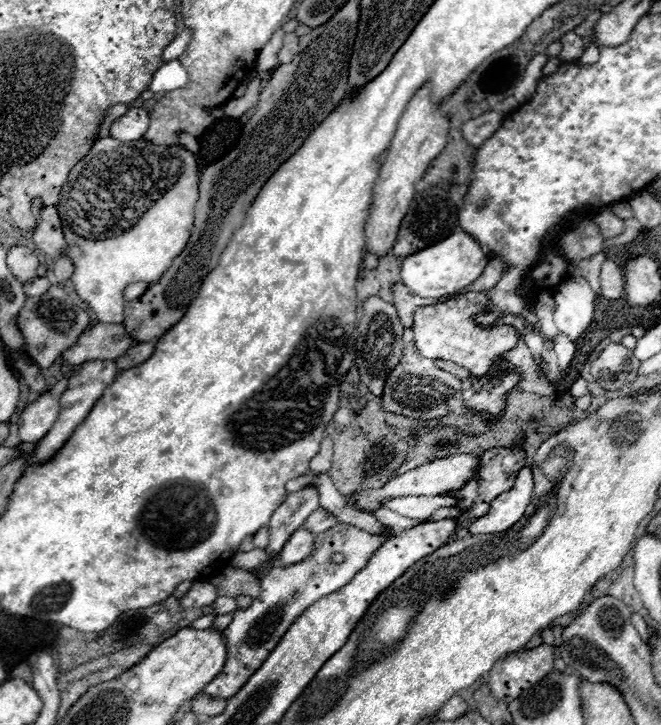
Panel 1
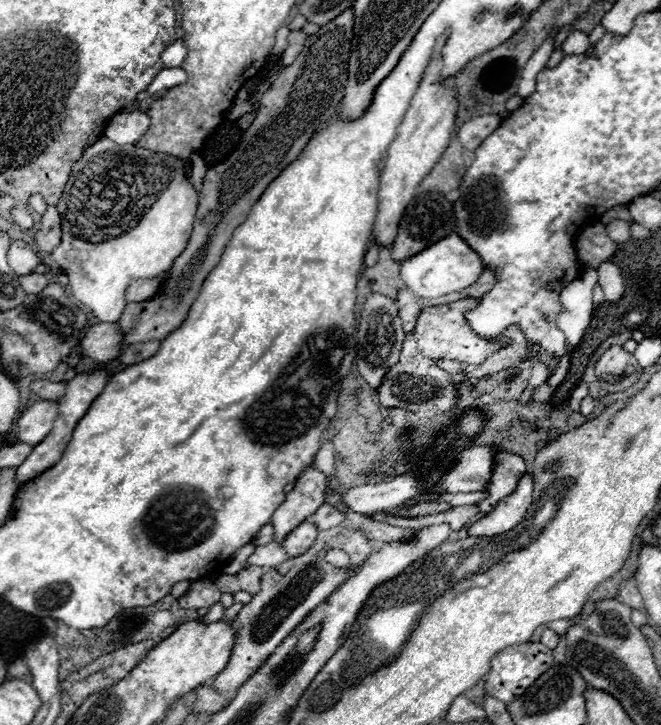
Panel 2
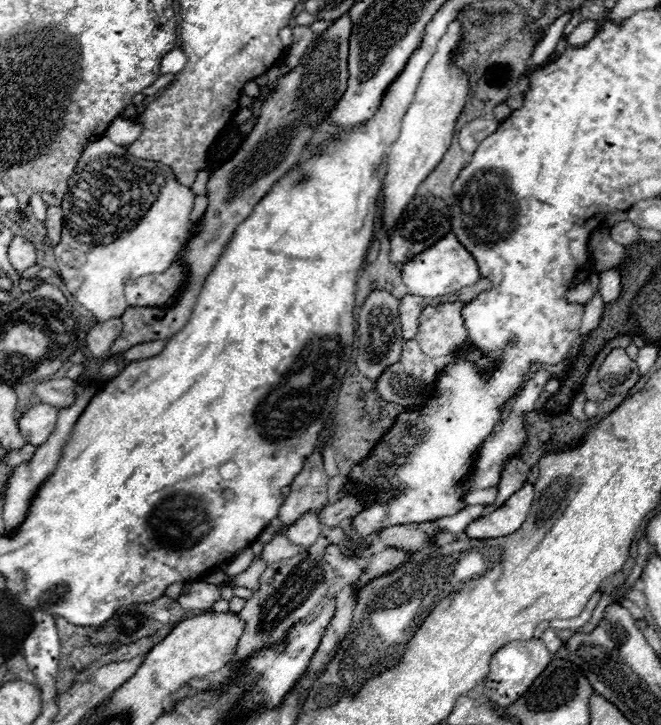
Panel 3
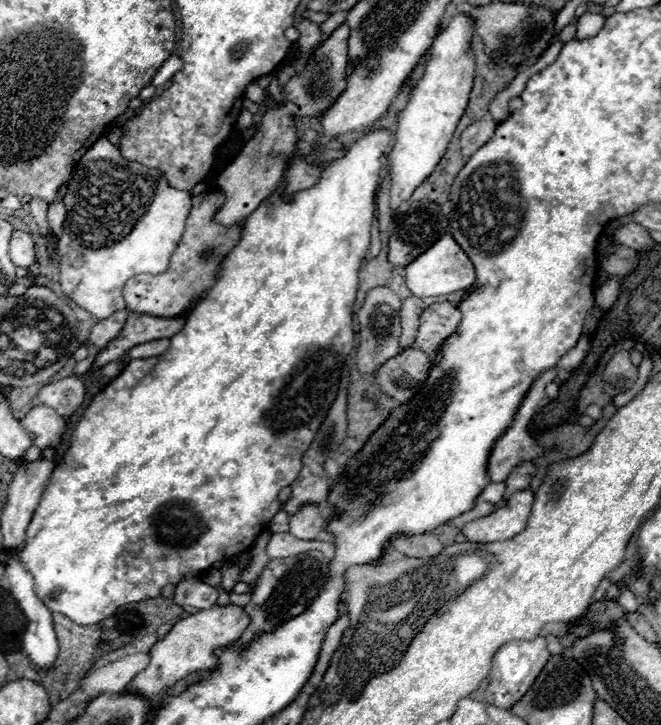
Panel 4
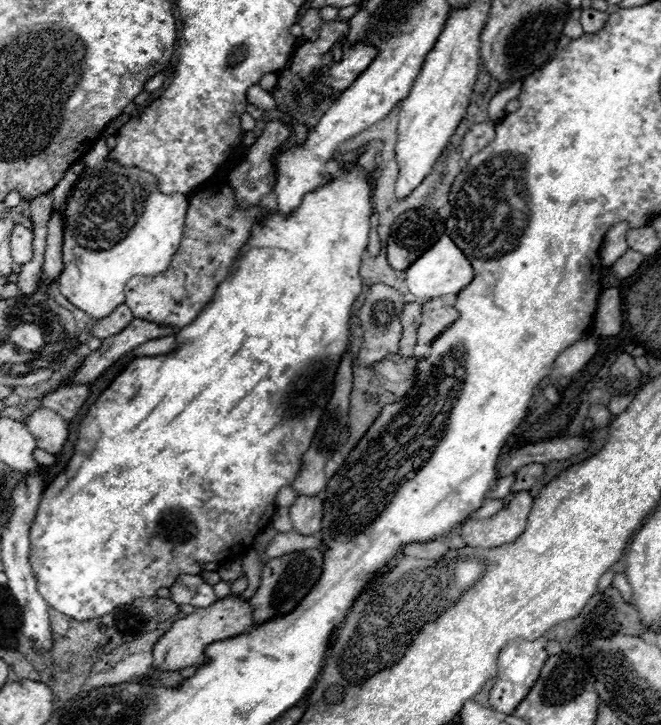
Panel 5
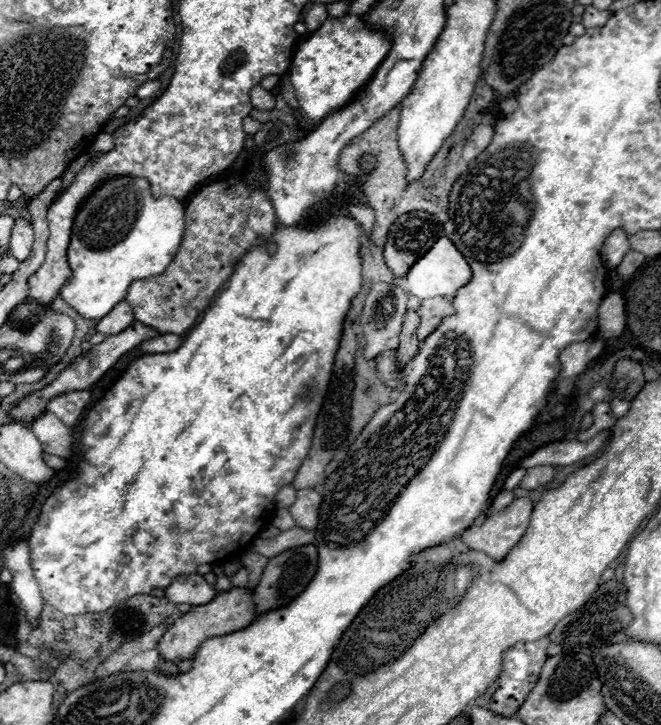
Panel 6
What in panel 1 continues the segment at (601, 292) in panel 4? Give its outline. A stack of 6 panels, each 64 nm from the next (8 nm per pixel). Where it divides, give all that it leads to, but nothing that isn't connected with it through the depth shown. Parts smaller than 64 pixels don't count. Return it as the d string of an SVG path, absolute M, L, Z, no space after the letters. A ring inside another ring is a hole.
M604 260L604 266L600 270L600 282L602 282L602 296L608 300L618 300L624 292L624 276L622 268L614 264L612 260Z

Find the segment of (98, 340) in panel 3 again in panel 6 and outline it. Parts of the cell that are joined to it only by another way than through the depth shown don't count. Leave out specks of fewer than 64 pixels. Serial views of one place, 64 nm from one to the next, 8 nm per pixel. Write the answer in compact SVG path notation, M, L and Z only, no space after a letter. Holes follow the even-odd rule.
M122 300L122 304L116 304L112 308L110 314L106 314L98 324L96 330L110 336L110 334L118 334L122 330L126 330L132 322L134 322L134 312L130 308L130 304L126 304L126 300Z

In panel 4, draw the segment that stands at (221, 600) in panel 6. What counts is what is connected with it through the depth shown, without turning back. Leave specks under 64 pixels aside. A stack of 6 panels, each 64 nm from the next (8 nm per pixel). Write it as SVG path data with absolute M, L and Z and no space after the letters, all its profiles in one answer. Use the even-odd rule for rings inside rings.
M216 604L214 608L200 610L198 614L192 614L184 620L178 620L174 624L174 628L160 642L156 642L152 646L150 664L132 680L128 690L144 694L154 704L160 702L160 696L164 696L166 688L170 684L174 684L176 680L184 678L188 672L212 670L218 664L212 650L218 646L234 644L242 636L242 632L248 628L248 624L250 624L250 616L246 616L244 608L234 606L234 604L228 604L228 606Z

